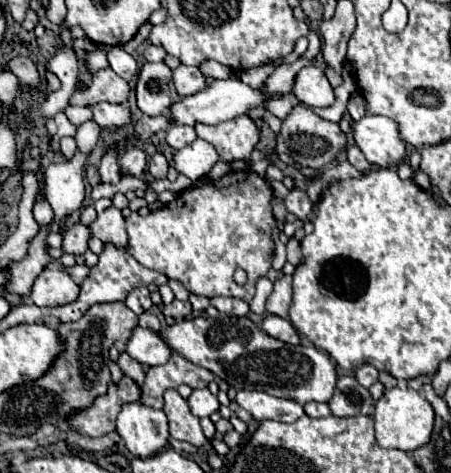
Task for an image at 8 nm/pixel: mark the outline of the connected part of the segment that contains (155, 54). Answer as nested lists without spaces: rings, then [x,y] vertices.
[[[149,45],[149,47],[145,47],[145,53],[143,53],[143,57],[145,57],[145,61],[149,61],[149,63],[155,63],[155,61],[163,61],[165,59],[165,49],[163,47],[157,47],[157,45]]]

